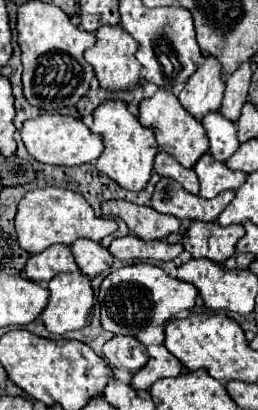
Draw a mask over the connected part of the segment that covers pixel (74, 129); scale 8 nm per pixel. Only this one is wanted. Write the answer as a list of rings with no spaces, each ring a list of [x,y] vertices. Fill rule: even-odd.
[[[43,114],[35,120],[27,120],[21,130],[21,140],[27,148],[27,152],[43,164],[53,166],[81,166],[97,160],[103,152],[101,138],[93,134],[81,120],[61,114]]]

